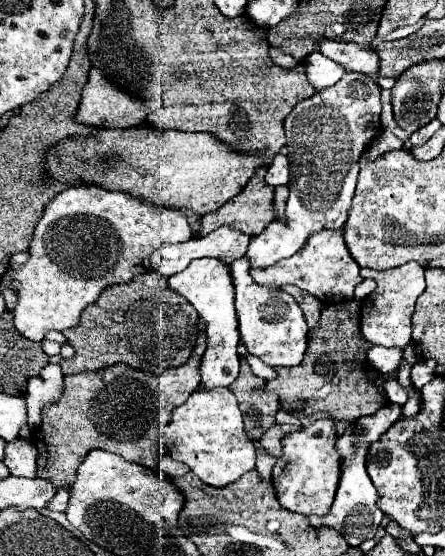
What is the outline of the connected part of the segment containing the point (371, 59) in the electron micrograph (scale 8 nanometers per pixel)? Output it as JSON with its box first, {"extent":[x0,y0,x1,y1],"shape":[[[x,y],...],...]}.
{"extent":[319,38,377,76],"shape":[[[325,38],[319,42],[319,52],[335,60],[337,64],[341,64],[345,70],[377,76],[377,56],[359,44],[337,42],[337,40]]]}

